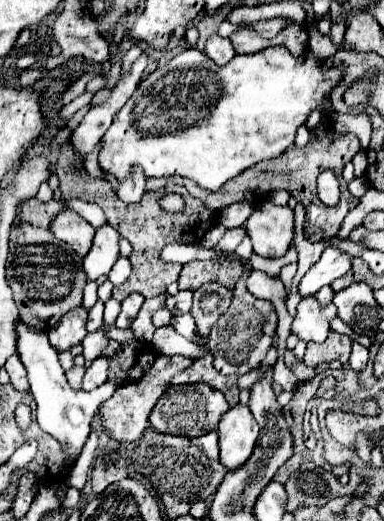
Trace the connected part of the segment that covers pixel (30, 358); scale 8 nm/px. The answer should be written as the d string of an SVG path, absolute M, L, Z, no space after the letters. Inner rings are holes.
M18 323L18 355L20 355L20 359L28 371L30 391L32 391L32 395L36 395L38 427L42 431L50 433L62 445L64 455L72 467L74 461L78 459L88 435L90 435L90 423L98 411L98 405L114 395L116 385L106 381L104 385L100 385L98 389L94 389L90 393L72 389L70 383L66 381L64 369L60 367L58 351L54 347L50 347L46 333L36 331L34 327L28 327L24 323Z

